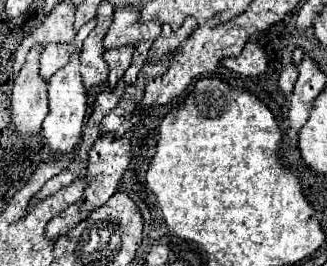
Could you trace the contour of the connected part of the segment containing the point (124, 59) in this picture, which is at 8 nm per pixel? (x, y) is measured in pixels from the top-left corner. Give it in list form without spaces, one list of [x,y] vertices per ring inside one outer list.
[[[133,43],[121,45],[121,47],[113,47],[113,49],[109,49],[109,51],[105,53],[105,61],[109,63],[109,69],[111,69],[109,79],[107,79],[107,83],[109,83],[111,89],[113,89],[113,87],[117,85],[117,81],[125,75],[127,67],[131,65],[133,53],[135,53],[135,45],[133,45]]]

